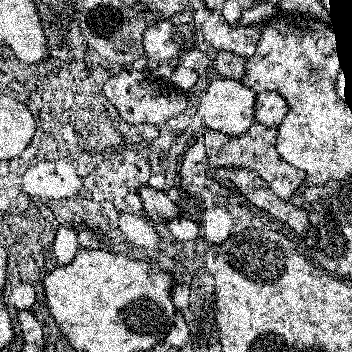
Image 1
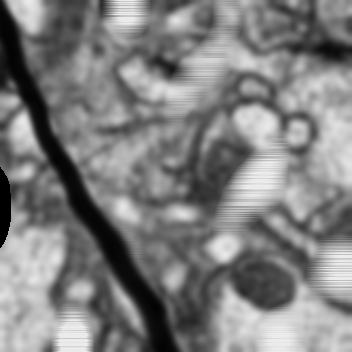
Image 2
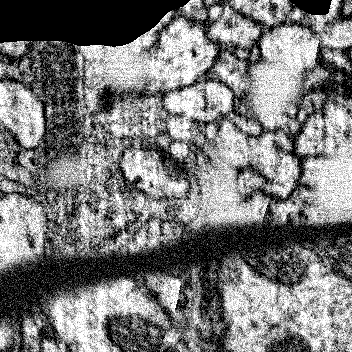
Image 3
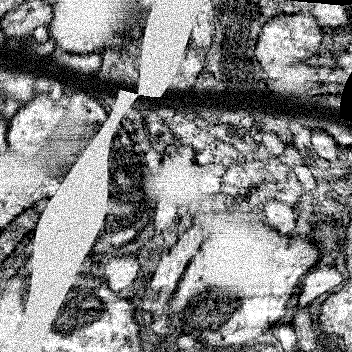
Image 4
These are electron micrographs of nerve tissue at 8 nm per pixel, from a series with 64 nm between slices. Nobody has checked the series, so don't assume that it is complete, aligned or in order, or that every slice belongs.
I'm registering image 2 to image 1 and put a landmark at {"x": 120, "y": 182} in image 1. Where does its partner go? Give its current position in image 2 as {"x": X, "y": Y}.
{"x": 129, "y": 162}

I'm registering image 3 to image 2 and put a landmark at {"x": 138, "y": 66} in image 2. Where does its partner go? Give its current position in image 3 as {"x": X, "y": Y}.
{"x": 137, "y": 153}

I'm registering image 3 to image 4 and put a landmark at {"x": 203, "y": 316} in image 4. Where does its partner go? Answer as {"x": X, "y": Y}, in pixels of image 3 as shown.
{"x": 138, "y": 344}

